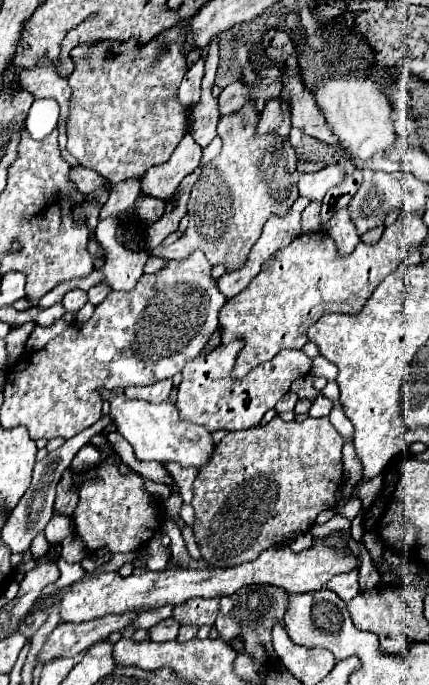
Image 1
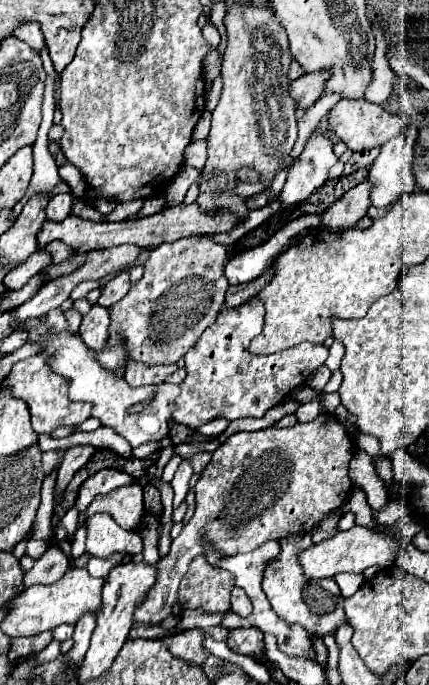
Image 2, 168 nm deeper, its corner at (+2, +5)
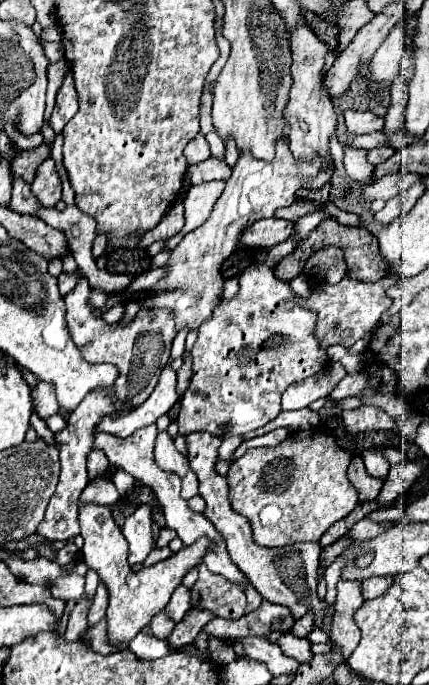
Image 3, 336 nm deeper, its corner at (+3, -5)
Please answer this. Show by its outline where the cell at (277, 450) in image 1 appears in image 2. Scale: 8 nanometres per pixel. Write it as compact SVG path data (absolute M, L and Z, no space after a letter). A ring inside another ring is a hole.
M320 414L316 420L312 420L312 422L306 422L306 424L302 424L302 422L296 422L294 426L290 426L290 428L264 428L264 430L258 430L258 432L238 432L238 434L232 434L214 454L212 454L212 460L210 460L210 464L206 466L206 470L204 470L204 474L202 474L202 478L198 480L198 484L196 484L196 512L194 512L194 516L192 516L192 520L184 526L184 530L180 532L180 536L172 542L172 548L170 548L170 554L166 556L166 558L160 558L160 580L156 580L156 588L152 588L152 592L148 592L148 600L144 600L144 604L140 606L140 608L136 608L136 616L134 616L134 620L136 620L136 624L160 624L164 618L168 618L170 614L172 614L172 606L178 602L178 586L180 586L180 580L182 580L182 576L188 572L188 566L190 566L190 562L194 560L194 556L198 556L198 554L204 554L204 552L200 552L200 540L204 540L204 532L208 532L208 536L212 536L212 542L216 544L216 548L220 548L220 552L224 552L224 556L234 556L234 554L244 554L244 552L252 552L254 548L258 548L260 544L264 544L264 542L268 542L268 540L280 540L280 538L284 538L284 536L290 536L290 534L294 534L294 532L310 532L314 526L316 526L316 522L320 522L326 514L330 514L330 512L334 512L334 510L338 510L344 502L346 502L346 498L348 498L348 494L350 494L350 490L352 490L352 482L350 482L350 478L348 478L348 464L350 464L350 460L352 460L352 456L354 456L354 442L352 442L352 438L350 438L350 434L344 430L344 426L336 420L336 416L330 416L330 414Z

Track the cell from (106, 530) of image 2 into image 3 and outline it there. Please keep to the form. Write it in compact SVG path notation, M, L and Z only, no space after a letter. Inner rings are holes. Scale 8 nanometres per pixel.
M99 504L81 506L79 524L81 524L81 536L85 540L81 550L83 562L99 574L101 582L109 590L109 606L105 618L107 618L107 640L111 646L129 644L151 622L151 618L167 606L171 592L181 584L187 570L191 566L201 564L203 554L211 546L207 538L201 538L193 546L183 546L171 558L157 562L151 568L141 568L139 572L133 572L127 564L127 540L121 534L121 528L115 524L109 506L99 506ZM131 576L137 578L137 586L129 586Z

